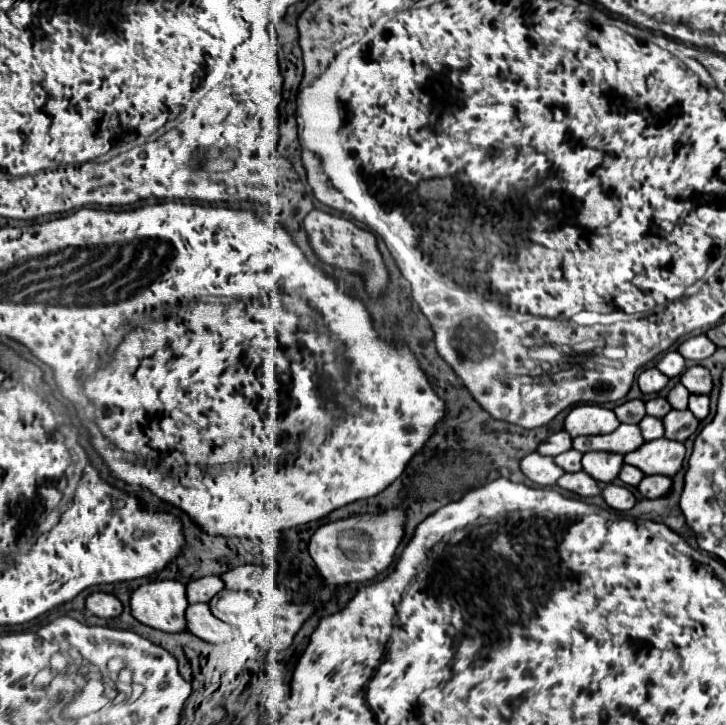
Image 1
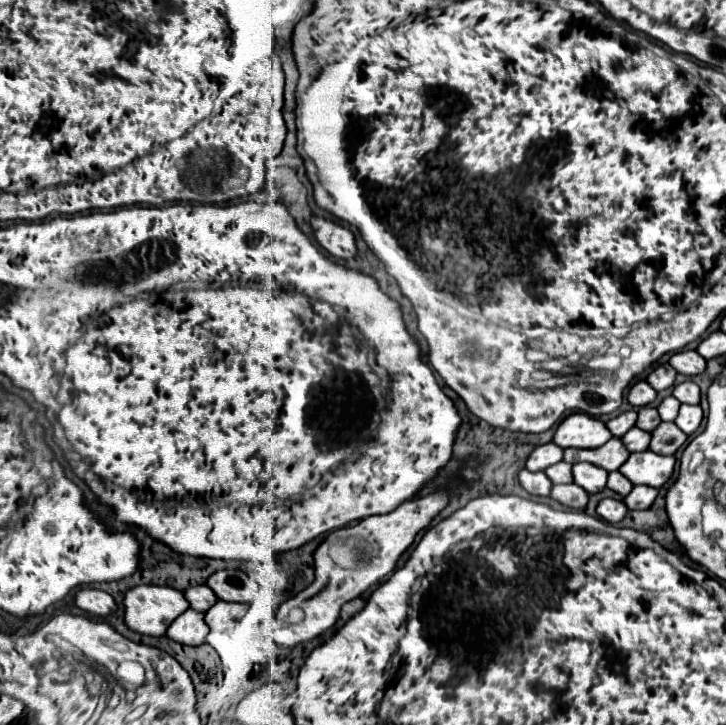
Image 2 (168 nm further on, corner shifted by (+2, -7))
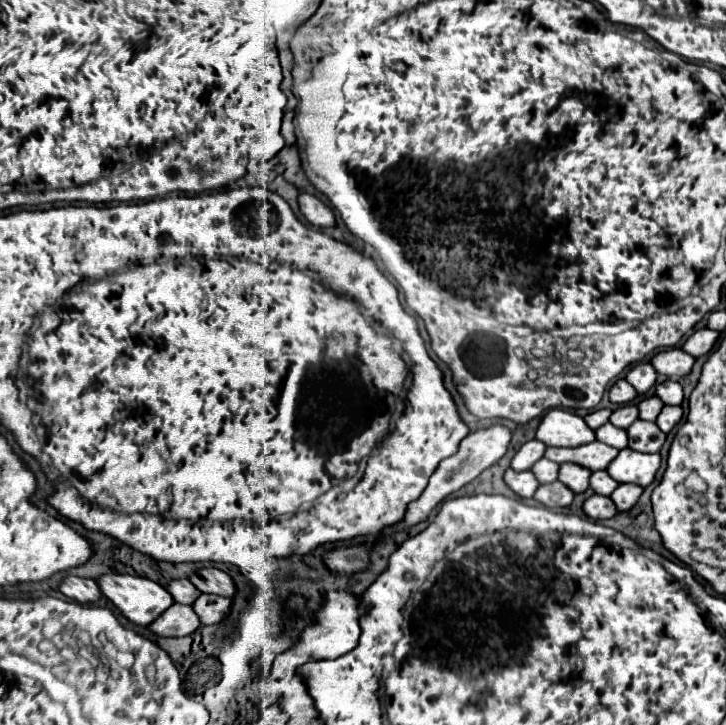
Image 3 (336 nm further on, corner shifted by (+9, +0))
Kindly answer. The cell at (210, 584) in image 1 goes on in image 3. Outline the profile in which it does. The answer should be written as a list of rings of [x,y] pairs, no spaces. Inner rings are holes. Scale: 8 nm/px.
[[[183,578],[183,580],[171,580],[167,584],[167,592],[171,592],[173,600],[179,602],[179,604],[193,604],[195,598],[201,594],[187,578]]]

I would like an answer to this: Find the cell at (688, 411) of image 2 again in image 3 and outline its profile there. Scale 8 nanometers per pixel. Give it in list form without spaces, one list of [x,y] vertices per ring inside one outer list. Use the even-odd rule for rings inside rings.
[[[665,406],[665,408],[659,412],[655,424],[659,426],[661,432],[667,434],[667,432],[671,432],[671,430],[677,426],[677,422],[681,420],[681,416],[683,416],[681,406]]]

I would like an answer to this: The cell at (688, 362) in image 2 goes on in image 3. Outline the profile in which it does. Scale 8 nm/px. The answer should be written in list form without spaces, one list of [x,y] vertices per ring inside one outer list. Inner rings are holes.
[[[679,348],[659,352],[651,358],[651,366],[655,368],[655,372],[661,376],[669,376],[669,378],[681,378],[681,376],[689,374],[693,362],[695,362],[695,358]]]

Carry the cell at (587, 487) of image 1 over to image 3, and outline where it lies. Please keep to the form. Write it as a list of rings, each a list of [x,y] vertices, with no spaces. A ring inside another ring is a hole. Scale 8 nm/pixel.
[[[559,480],[539,486],[533,498],[547,508],[567,508],[573,502],[571,490],[565,484],[561,484]]]

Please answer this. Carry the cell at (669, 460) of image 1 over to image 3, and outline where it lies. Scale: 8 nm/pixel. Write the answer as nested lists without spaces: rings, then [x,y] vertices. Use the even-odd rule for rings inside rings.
[[[621,450],[617,458],[607,466],[607,472],[613,476],[615,482],[631,482],[641,488],[649,486],[655,478],[655,472],[659,470],[661,456],[659,454],[643,454],[635,450]]]

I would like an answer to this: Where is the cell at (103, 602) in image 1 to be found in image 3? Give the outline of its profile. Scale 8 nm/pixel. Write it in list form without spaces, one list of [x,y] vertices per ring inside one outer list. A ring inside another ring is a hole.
[[[65,576],[63,582],[59,584],[59,592],[79,604],[89,604],[101,598],[97,582],[89,578],[79,578],[79,576]]]

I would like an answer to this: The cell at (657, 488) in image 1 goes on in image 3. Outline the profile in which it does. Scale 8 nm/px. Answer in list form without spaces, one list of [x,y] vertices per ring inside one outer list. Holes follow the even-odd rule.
[[[619,484],[615,488],[615,492],[611,494],[611,500],[615,502],[619,512],[627,512],[637,504],[641,492],[643,492],[643,488],[635,486],[635,484]]]

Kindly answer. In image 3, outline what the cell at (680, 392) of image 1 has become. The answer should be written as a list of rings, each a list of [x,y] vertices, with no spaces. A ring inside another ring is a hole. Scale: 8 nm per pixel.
[[[649,396],[649,398],[643,398],[643,400],[637,404],[637,408],[639,408],[639,418],[641,418],[641,420],[653,422],[653,420],[657,418],[657,414],[661,412],[663,402],[661,402],[657,396]]]

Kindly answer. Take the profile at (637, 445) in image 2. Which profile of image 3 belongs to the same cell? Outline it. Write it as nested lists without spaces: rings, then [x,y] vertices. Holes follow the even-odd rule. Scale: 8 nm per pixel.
[[[603,424],[601,428],[597,428],[595,430],[595,440],[603,442],[603,444],[609,444],[617,450],[627,448],[627,432],[621,430],[621,428],[615,428],[613,424]]]

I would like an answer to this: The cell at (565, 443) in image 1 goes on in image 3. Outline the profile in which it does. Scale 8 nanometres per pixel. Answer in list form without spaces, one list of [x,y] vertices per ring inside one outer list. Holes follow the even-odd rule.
[[[531,440],[531,442],[525,442],[521,446],[521,450],[513,456],[511,460],[511,468],[515,472],[523,472],[523,470],[529,470],[539,458],[543,458],[543,452],[545,452],[545,444],[539,442],[539,440]]]

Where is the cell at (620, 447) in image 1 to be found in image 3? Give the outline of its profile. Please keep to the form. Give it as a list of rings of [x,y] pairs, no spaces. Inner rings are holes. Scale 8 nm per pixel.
[[[589,442],[577,448],[547,448],[545,450],[545,458],[555,460],[557,464],[573,462],[583,468],[589,468],[591,472],[605,470],[615,456],[617,456],[617,450],[601,442]]]

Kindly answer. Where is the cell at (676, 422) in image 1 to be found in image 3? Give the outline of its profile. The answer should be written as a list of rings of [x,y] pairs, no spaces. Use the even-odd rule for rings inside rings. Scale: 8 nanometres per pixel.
[[[637,420],[627,428],[629,444],[627,448],[637,452],[659,452],[659,448],[665,442],[665,434],[657,428],[655,422],[643,422]]]

